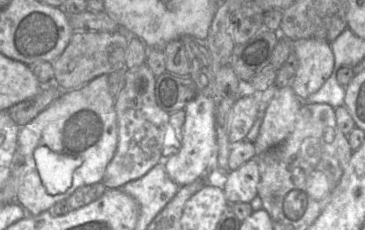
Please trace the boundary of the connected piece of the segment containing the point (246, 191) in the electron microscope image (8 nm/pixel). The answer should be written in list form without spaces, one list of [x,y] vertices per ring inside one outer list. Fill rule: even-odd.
[[[256,159],[227,172],[220,183],[229,204],[251,202],[258,195],[259,167]]]

